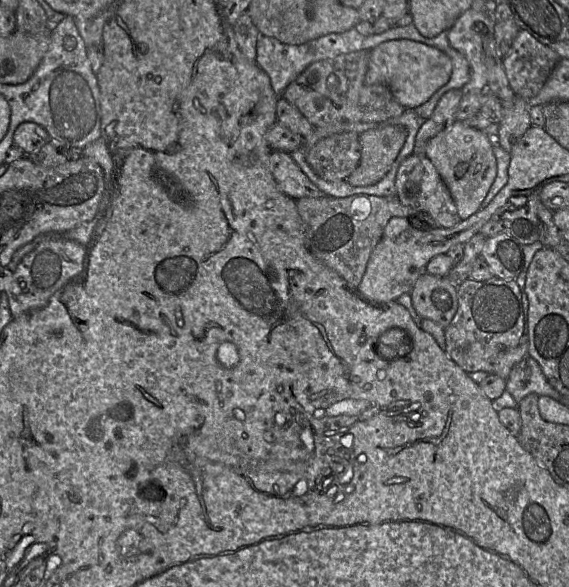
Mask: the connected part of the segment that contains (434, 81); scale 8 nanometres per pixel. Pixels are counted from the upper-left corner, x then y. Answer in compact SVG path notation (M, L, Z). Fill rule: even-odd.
M393 40L381 43L370 51L365 81L370 85L386 85L405 109L416 109L447 84L451 74L452 61L444 52L412 40Z

